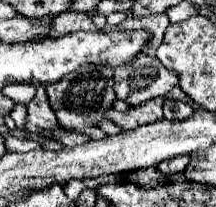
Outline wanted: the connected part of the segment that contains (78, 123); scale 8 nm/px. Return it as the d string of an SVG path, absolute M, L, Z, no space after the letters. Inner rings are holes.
M88 63L88 65L78 67L70 75L64 75L60 81L54 81L54 83L46 85L50 107L56 113L56 119L60 123L60 127L64 127L66 131L84 133L90 139L106 139L108 137L100 129L100 123L104 121L106 111L112 109L112 103L116 99L114 89L112 89L112 85L114 85L112 73L114 71L110 67L106 67L106 65Z

